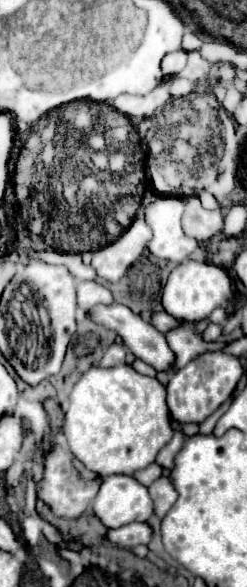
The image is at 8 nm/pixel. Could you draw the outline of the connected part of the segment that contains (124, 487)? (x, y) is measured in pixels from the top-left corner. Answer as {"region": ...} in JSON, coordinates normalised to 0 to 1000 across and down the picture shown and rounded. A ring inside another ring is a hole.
{"region":[[[437,809],[372,853],[372,871],[437,901],[462,901],[534,888],[599,888],[623,874],[623,853],[599,830],[534,809]]]}

